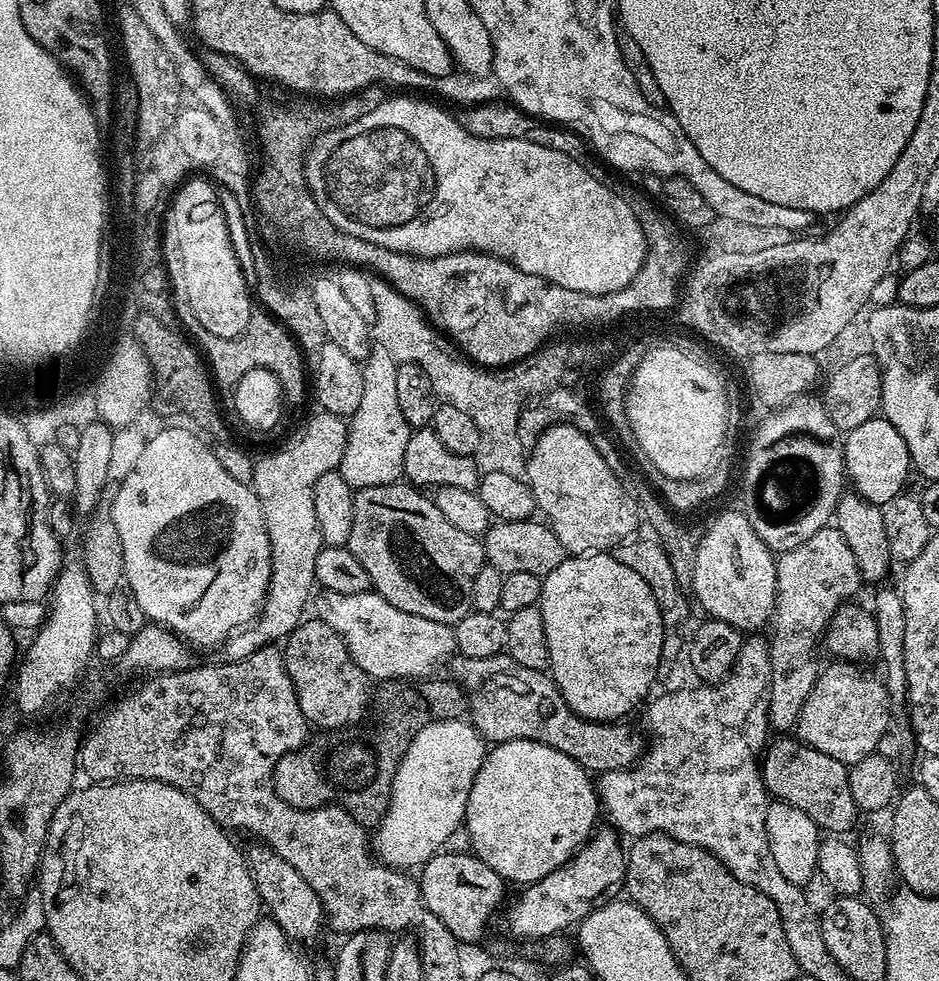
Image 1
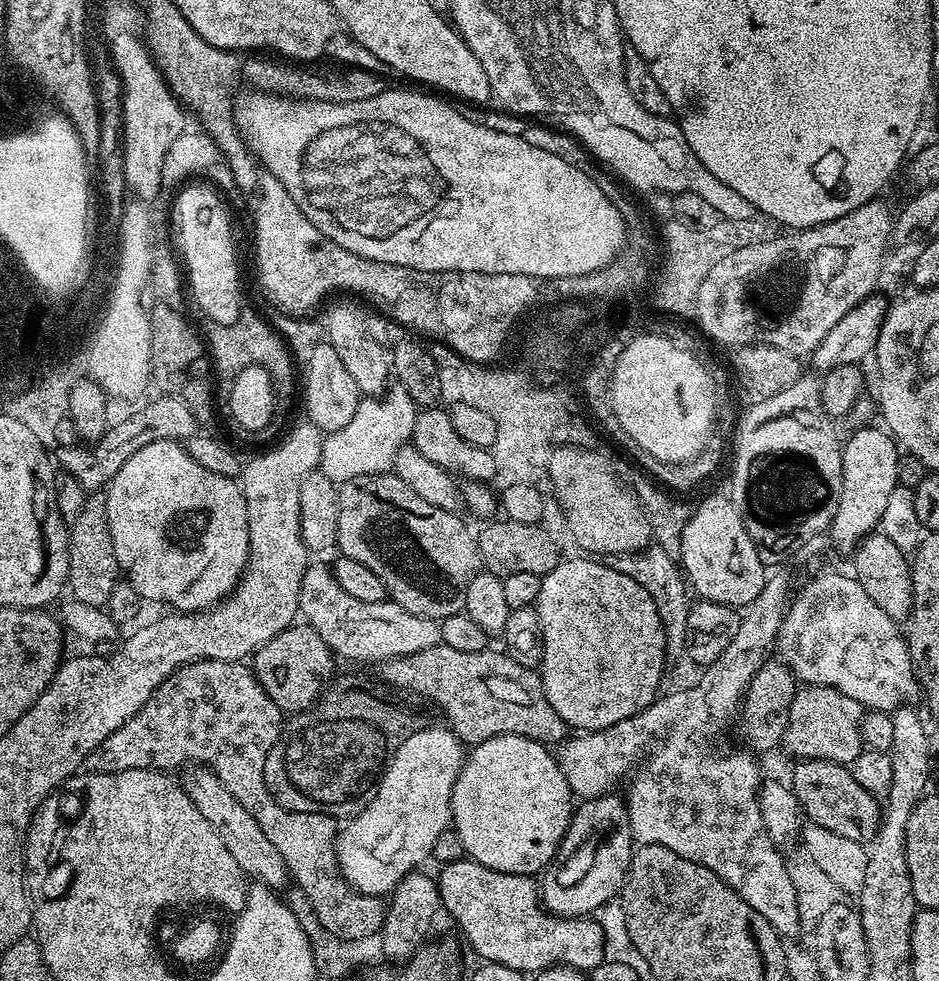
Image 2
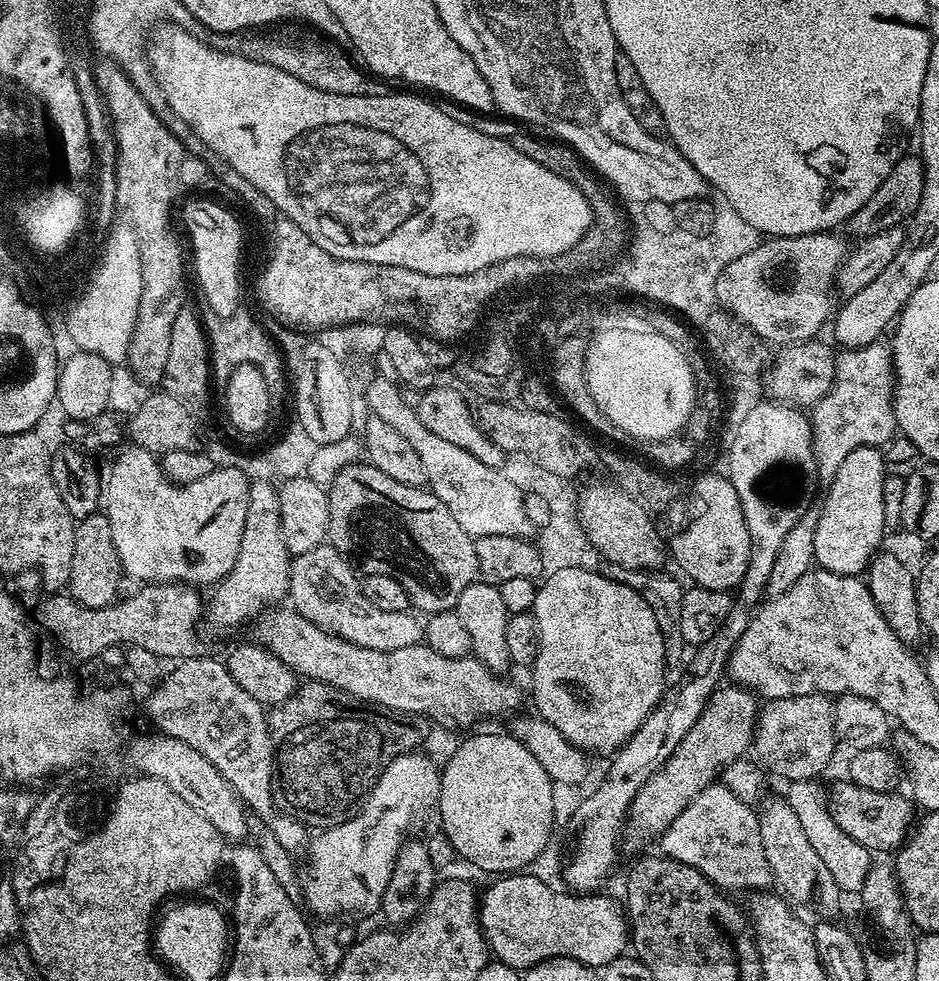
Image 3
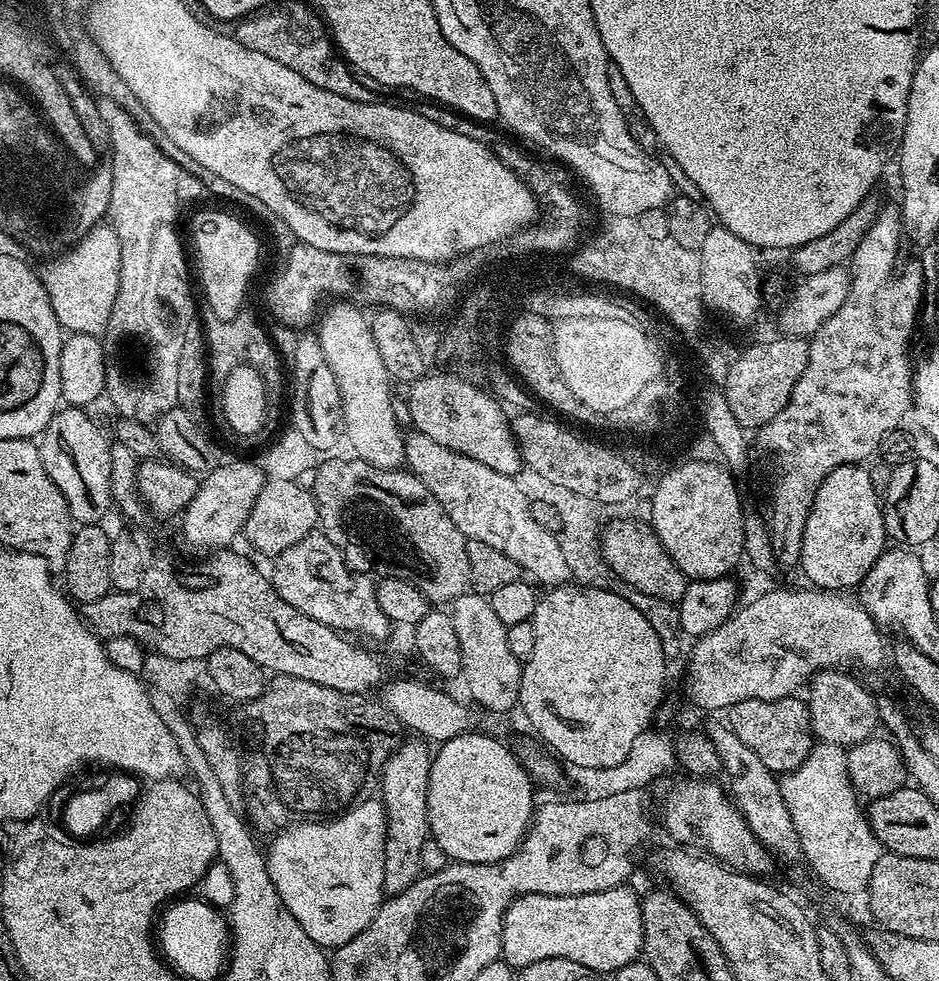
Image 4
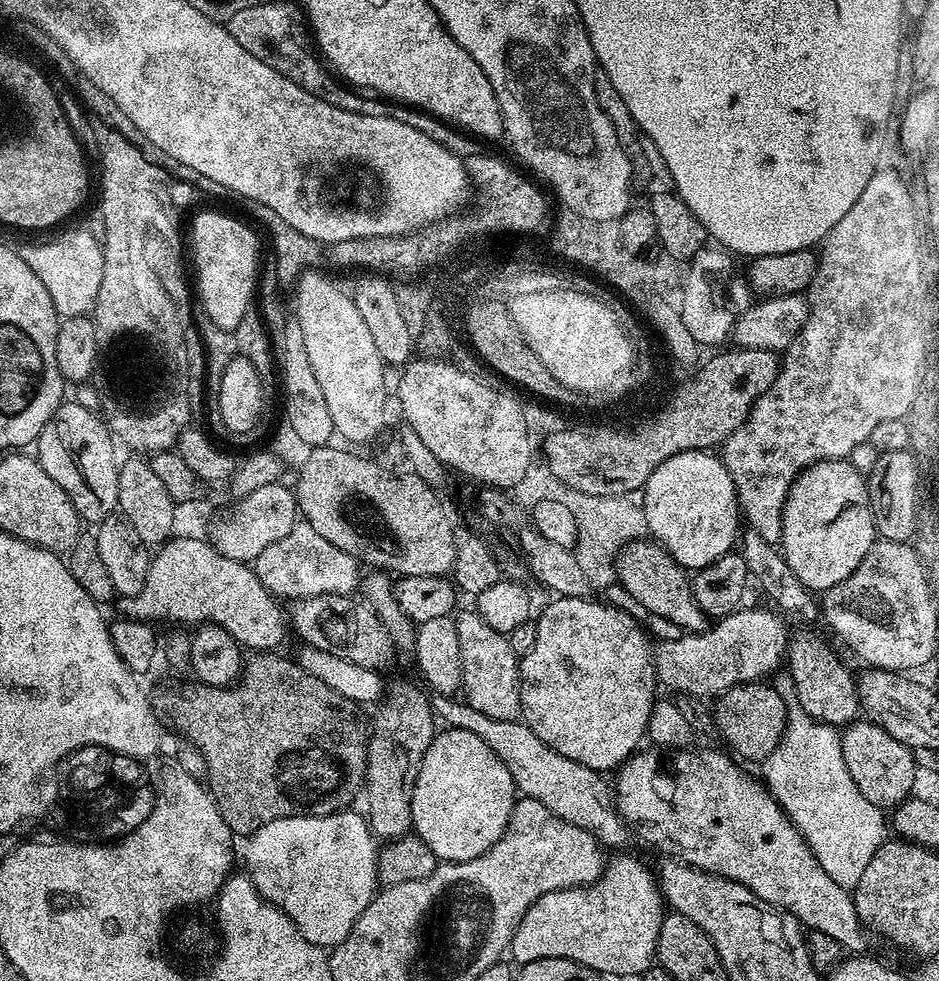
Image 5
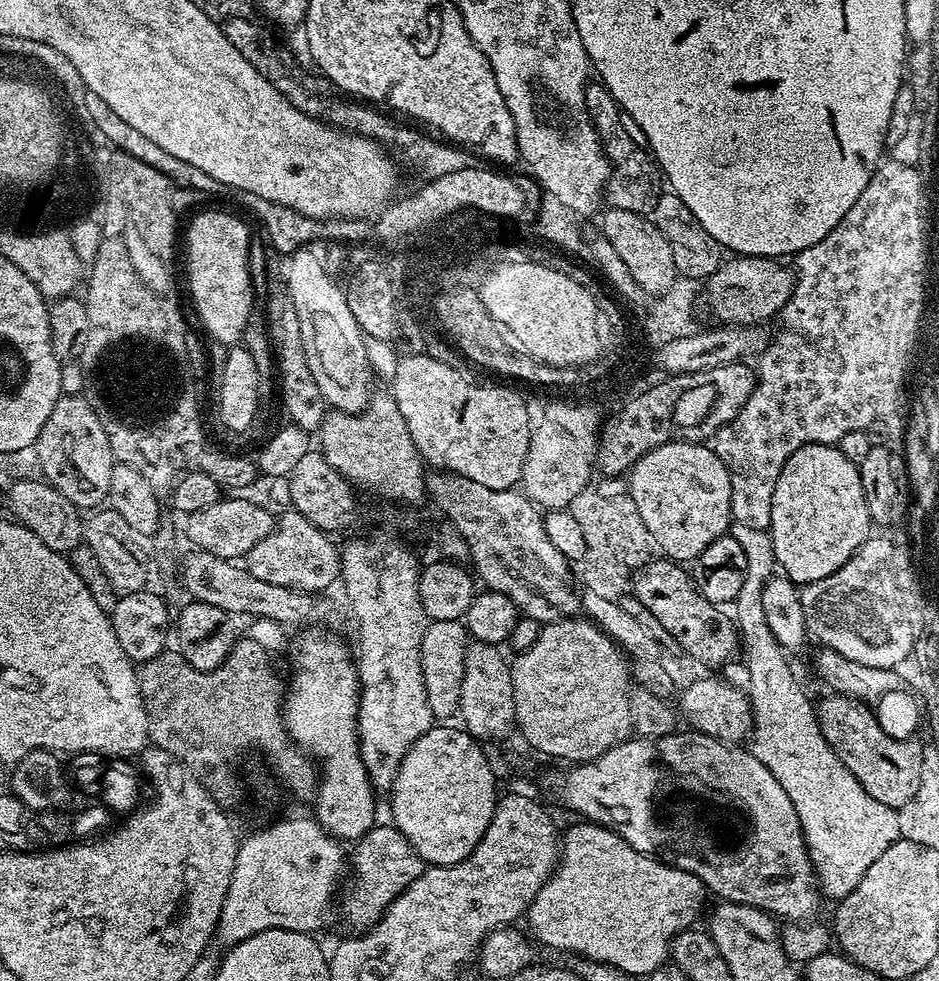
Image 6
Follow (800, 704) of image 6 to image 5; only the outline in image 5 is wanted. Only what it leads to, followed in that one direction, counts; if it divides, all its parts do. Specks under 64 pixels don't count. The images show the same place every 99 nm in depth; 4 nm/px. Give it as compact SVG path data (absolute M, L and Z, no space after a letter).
M789 711L788 728L780 745L762 761L762 780L804 836L822 870L830 874L834 882L852 890L866 866L870 866L874 850L884 845L886 816L854 786L854 778L850 778L850 770L846 770L842 758L840 737L835 727L820 723L804 711Z

